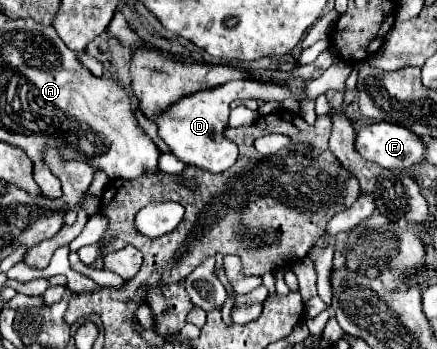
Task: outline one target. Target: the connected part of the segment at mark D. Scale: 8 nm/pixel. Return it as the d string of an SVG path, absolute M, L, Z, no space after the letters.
M334 63L322 73L322 77L310 81L308 87L302 89L302 91L292 91L286 85L262 83L262 81L256 81L256 79L244 79L244 81L224 83L224 85L220 85L216 89L210 89L210 91L192 93L186 99L174 103L168 111L164 111L158 117L158 121L156 121L158 135L168 143L172 153L178 159L182 159L184 163L206 169L210 173L222 173L230 165L234 165L236 159L238 159L238 145L234 145L232 141L228 141L224 137L224 131L228 127L230 103L232 101L237 99L255 99L261 102L281 102L284 99L294 99L294 101L312 99L314 101L318 95L322 95L322 91L328 91L328 89L336 89L340 93L346 93L346 79L348 79L350 71L352 71L350 63Z

